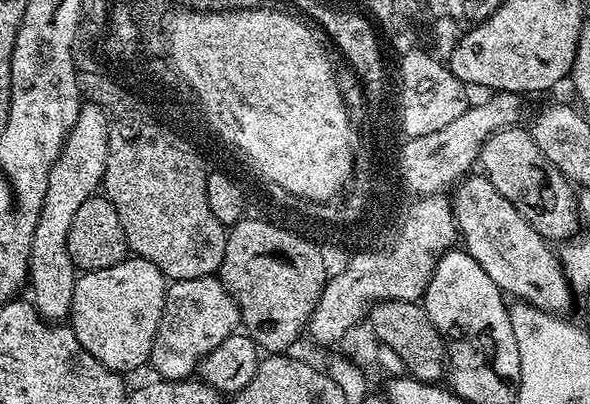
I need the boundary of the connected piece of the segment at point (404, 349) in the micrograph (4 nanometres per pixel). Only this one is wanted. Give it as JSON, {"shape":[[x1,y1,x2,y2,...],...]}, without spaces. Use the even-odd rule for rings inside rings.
{"shape":[[387,299,381,303,375,303,366,316,366,323,383,346,394,349,398,357,402,357,402,365,405,372,413,379,421,379,424,383,436,383,443,380,446,375,446,346,443,336,435,328,434,322,430,321,425,309,419,302,394,301]]}

